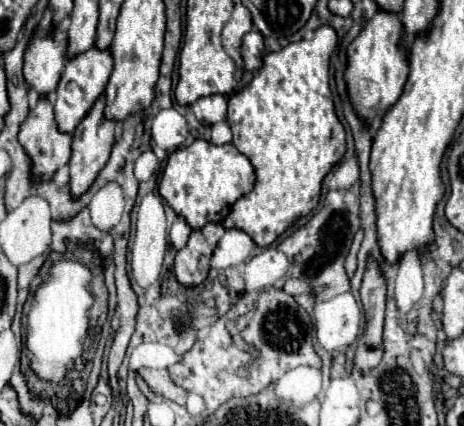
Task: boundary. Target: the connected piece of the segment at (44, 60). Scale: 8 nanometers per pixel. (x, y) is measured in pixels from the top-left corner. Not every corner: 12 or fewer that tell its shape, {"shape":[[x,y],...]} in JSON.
{"shape":[[36,26],[24,52],[24,78],[40,96],[56,90],[68,42],[58,26]]}

